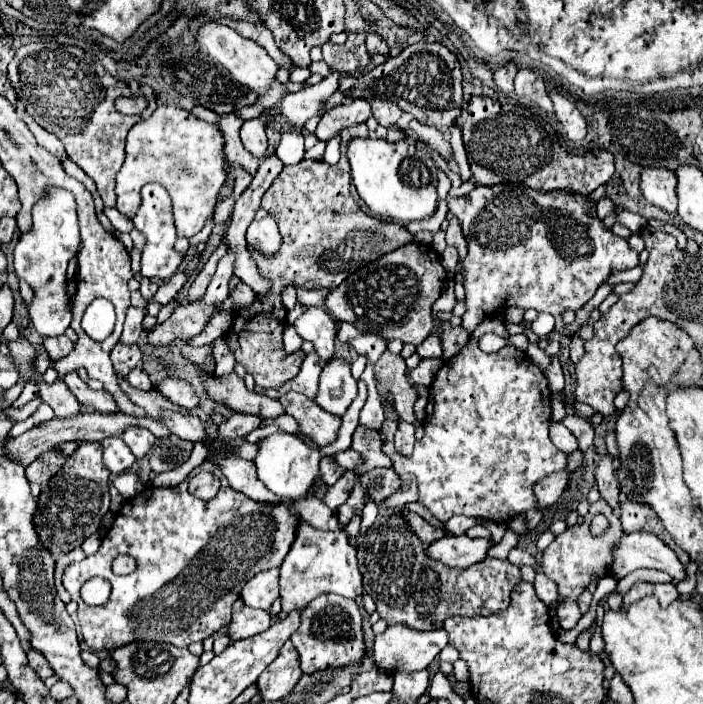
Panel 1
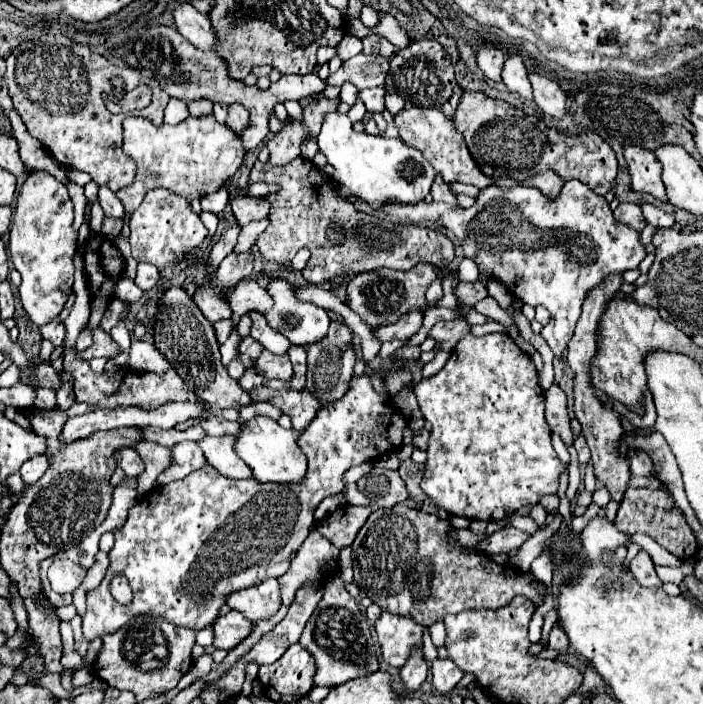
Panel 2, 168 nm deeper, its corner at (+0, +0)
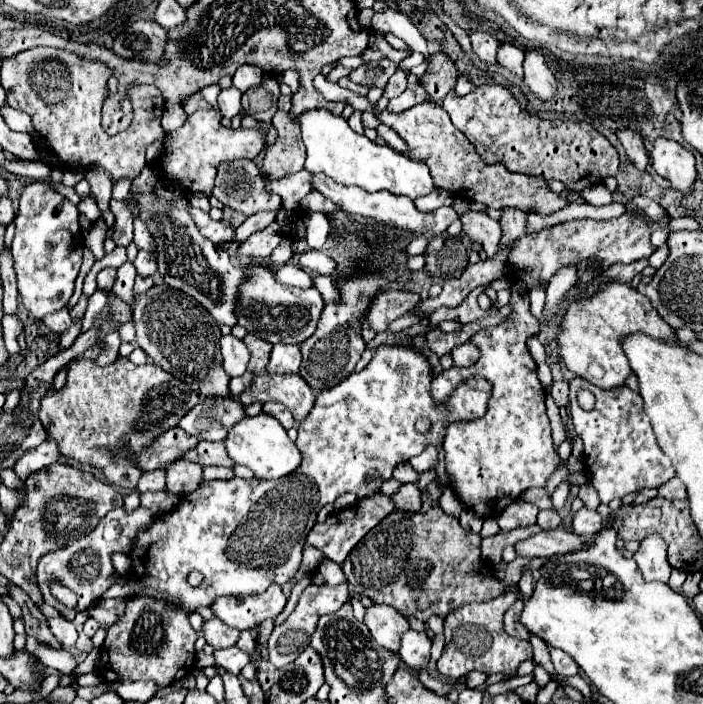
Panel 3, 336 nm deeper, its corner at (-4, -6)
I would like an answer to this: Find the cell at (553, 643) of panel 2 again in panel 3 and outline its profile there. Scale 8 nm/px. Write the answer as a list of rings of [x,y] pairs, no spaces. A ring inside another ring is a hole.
[[[549,649],[551,653],[551,661],[555,665],[555,671],[559,675],[565,675],[565,677],[571,677],[571,675],[577,675],[579,673],[579,665],[575,665],[575,661],[571,657],[567,657],[567,653],[559,651],[559,649]]]

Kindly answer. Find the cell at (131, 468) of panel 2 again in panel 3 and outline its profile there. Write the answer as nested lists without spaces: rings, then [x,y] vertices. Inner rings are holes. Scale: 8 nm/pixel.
[[[155,469],[155,471],[145,471],[137,483],[137,489],[141,493],[145,491],[159,491],[159,489],[165,489],[165,473],[161,469]]]

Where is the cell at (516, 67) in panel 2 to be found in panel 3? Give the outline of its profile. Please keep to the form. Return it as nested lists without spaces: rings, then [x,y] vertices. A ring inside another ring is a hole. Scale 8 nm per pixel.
[[[501,43],[497,61],[503,69],[511,71],[517,79],[523,79],[523,59],[525,59],[525,53],[519,47],[515,47],[511,43]]]

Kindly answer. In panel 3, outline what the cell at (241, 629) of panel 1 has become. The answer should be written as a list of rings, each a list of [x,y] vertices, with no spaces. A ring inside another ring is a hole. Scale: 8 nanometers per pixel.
[[[209,619],[203,625],[203,637],[213,649],[227,649],[239,641],[239,629],[233,629],[219,619]]]

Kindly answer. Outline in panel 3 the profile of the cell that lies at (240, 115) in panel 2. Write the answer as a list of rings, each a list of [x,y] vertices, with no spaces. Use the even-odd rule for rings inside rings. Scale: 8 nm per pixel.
[[[237,87],[221,91],[221,95],[219,95],[219,111],[227,119],[233,119],[241,111],[241,91]]]

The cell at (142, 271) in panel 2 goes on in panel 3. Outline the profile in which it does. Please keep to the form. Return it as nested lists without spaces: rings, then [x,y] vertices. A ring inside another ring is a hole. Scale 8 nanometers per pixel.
[[[139,251],[137,259],[135,259],[135,269],[137,269],[139,277],[151,277],[157,271],[155,255],[151,255],[147,251]]]

